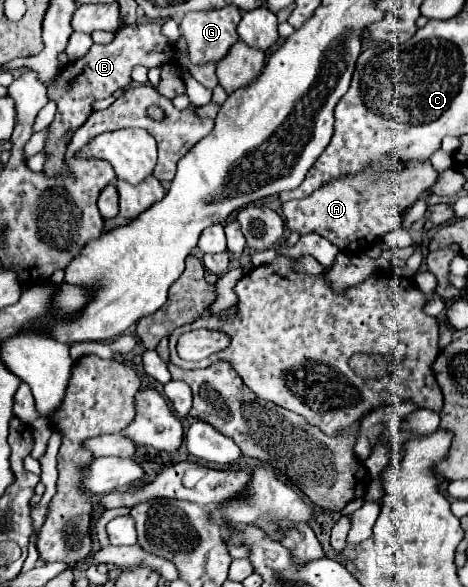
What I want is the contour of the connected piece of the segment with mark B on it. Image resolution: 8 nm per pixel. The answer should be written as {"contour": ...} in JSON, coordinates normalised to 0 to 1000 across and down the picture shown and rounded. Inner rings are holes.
{"contour":[[[288,37],[284,44],[254,44],[246,55],[246,68],[233,75],[199,75],[190,89],[160,102],[160,109],[143,109],[135,116],[135,126],[118,133],[109,147],[100,147],[100,167],[122,177],[122,194],[113,208],[105,211],[105,228],[92,259],[105,259],[105,273],[96,273],[92,283],[92,300],[100,303],[130,303],[130,300],[152,300],[139,279],[139,259],[147,249],[147,235],[139,232],[143,225],[160,225],[173,218],[186,201],[194,198],[194,181],[207,170],[220,170],[237,164],[250,150],[271,150],[280,143],[280,123],[288,112],[310,112],[310,116],[348,116],[353,109],[395,109],[408,123],[408,129],[429,140],[442,150],[464,147],[464,129],[459,129],[459,106],[442,106],[442,112],[408,112],[400,106],[400,78],[391,68],[365,72],[348,55],[335,37]]]}

